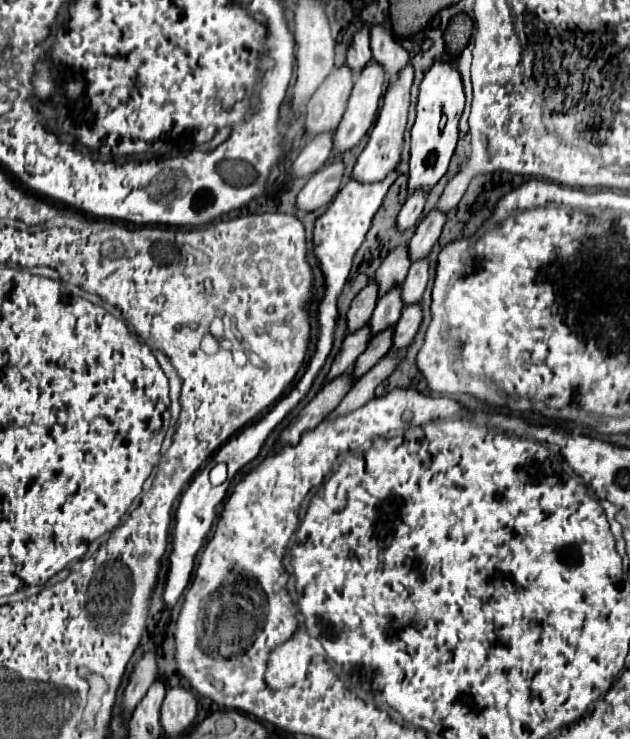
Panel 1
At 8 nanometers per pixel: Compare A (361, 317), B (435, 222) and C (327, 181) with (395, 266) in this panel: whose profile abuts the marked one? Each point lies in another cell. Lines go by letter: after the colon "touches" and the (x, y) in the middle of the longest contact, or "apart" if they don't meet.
A: touches (376, 287)
B: touches (407, 254)
C: apart

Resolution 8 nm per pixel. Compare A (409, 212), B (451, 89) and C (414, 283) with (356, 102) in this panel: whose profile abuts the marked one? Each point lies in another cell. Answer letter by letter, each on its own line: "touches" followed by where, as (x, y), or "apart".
A: apart
B: apart
C: apart

